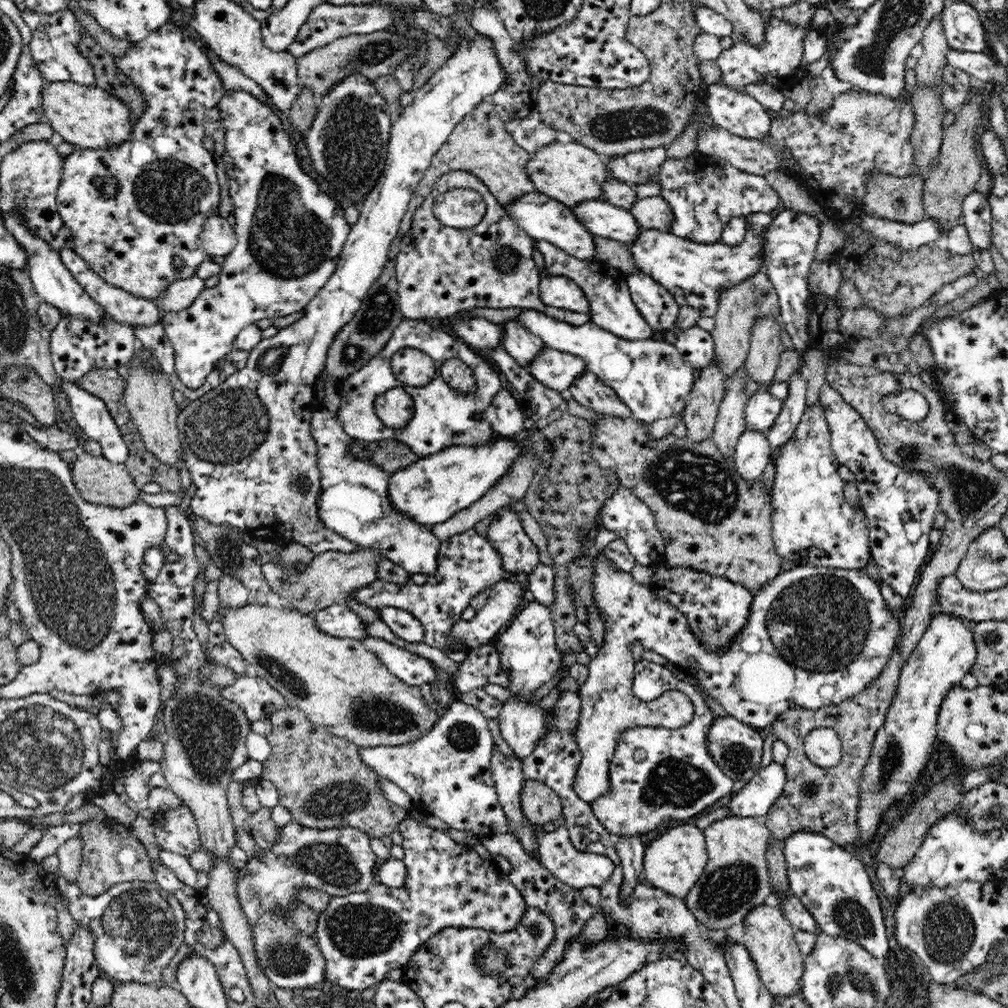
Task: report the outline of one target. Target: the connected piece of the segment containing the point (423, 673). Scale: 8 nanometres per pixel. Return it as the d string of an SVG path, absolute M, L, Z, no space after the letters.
M371 635L360 641L386 665L394 676L404 683L418 687L420 684L430 684L438 680L440 672L428 659Z

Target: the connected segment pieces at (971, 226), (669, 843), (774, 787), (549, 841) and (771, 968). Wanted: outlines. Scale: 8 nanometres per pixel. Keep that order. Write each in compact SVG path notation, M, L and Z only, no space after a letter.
M972 190L963 200L962 216L973 250L986 252L992 246L993 221L989 195Z
M691 823L678 825L647 846L644 852L642 881L659 889L660 892L684 899L688 890L700 878L707 860L707 845L703 830L699 830Z
M771 761L766 768L758 769L754 777L747 782L744 788L732 796L726 805L730 808L729 816L740 816L741 818L765 816L781 796L786 780L787 770L785 764Z
M563 823L556 825L556 828L546 833L543 831L542 825L535 825L535 832L539 842L540 864L556 877L575 889L582 889L585 886L600 887L612 876L615 869L614 863L606 856L594 853L579 852L573 845Z
M766 904L754 908L744 919L744 946L749 950L761 981L773 996L800 995L800 980L804 972L804 955L795 939L795 929L778 908Z

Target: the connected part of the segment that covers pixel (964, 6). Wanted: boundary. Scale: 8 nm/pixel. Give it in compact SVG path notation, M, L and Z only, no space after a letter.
M947 2L940 15L950 49L982 53L989 44L986 24L984 24L985 16L970 6L970 3Z

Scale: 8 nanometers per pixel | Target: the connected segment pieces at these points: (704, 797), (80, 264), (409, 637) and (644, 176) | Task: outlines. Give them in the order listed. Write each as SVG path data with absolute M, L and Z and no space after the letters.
M640 660L635 663L632 691L637 699L644 702L656 700L668 690L680 690L688 696L694 705L694 715L688 724L677 729L662 728L658 726L634 726L622 732L616 752L612 756L609 783L609 792L591 803L592 811L598 822L604 826L614 839L622 836L642 836L656 829L664 820L691 820L699 817L701 812L716 804L720 798L732 793L734 782L727 778L722 770L714 763L710 751L708 751L708 728L714 722L712 710L706 700L696 691L696 688L688 681L679 680L665 665Z
M64 246L58 250L62 262L66 265L66 268L75 276L76 281L84 288L85 292L102 307L105 308L106 313L122 325L128 327L150 327L156 325L162 320L162 313L157 308L154 302L148 299L142 299L136 297L131 293L125 292L120 288L111 286L108 283L104 283L102 280L85 262L83 258L80 258L70 246Z
M384 607L377 613L380 620L386 622L392 632L406 642L424 641L424 626L412 613L396 607Z
M656 146L650 150L628 152L624 156L610 158L606 167L614 179L634 186L652 183L654 174L660 172L660 166L666 159L666 146Z

